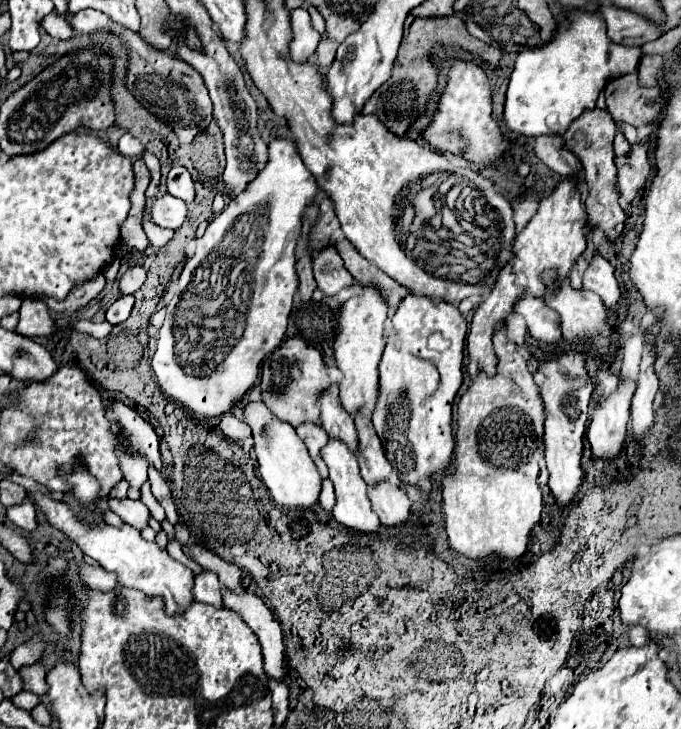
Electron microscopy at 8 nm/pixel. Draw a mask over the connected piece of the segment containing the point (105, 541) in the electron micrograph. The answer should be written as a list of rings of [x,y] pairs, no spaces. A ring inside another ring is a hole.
[[[27,490],[27,498],[41,510],[41,514],[47,518],[47,522],[55,530],[63,532],[71,542],[75,542],[83,550],[83,554],[91,556],[107,572],[115,572],[119,586],[141,590],[147,596],[163,596],[165,608],[171,614],[183,612],[183,608],[187,608],[187,604],[193,602],[193,598],[191,598],[193,572],[185,564],[171,558],[167,554],[167,550],[161,550],[155,542],[143,540],[139,530],[135,530],[133,526],[123,524],[121,528],[117,528],[117,526],[111,526],[105,522],[87,524],[87,522],[79,520],[65,502],[59,502],[43,492]]]

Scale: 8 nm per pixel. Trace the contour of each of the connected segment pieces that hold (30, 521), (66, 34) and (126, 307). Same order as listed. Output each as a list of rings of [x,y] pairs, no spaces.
[[[23,500],[21,504],[15,504],[7,508],[7,518],[17,526],[27,532],[37,528],[37,510],[29,500]]]
[[[47,14],[47,16],[39,22],[39,26],[41,26],[49,36],[55,36],[55,38],[59,38],[59,40],[71,40],[71,38],[75,38],[73,26],[71,26],[65,18],[61,18],[61,16]]]
[[[121,296],[121,298],[117,298],[111,304],[111,308],[107,310],[107,314],[105,314],[107,322],[111,322],[111,324],[125,322],[129,318],[129,314],[131,314],[131,308],[133,308],[133,296]]]

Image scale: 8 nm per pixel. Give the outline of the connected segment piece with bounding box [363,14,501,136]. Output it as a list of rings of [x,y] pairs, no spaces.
[[[455,14],[439,16],[439,18],[417,18],[411,24],[409,34],[401,40],[391,78],[371,94],[371,98],[363,106],[363,112],[375,114],[379,120],[383,120],[383,124],[387,124],[387,128],[393,134],[403,136],[407,132],[409,124],[415,122],[415,118],[425,110],[427,100],[437,82],[437,70],[429,62],[429,56],[435,52],[437,46],[449,46],[449,44],[457,46],[457,48],[467,48],[467,52],[481,56],[483,60],[489,60],[493,66],[497,66],[497,62],[501,58],[501,50],[497,50],[489,44],[483,44],[481,40],[475,40],[467,32],[463,20],[459,20],[459,16],[455,16]]]

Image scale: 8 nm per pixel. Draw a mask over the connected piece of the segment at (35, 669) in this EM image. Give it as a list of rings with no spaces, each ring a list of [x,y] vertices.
[[[39,662],[39,664],[33,664],[33,666],[29,666],[29,668],[23,668],[23,670],[19,670],[19,674],[21,674],[21,678],[23,678],[23,690],[29,690],[29,692],[33,692],[33,694],[39,694],[39,696],[43,696],[43,694],[47,694],[47,690],[49,690],[49,686],[47,686],[47,682],[45,682],[45,666]]]

